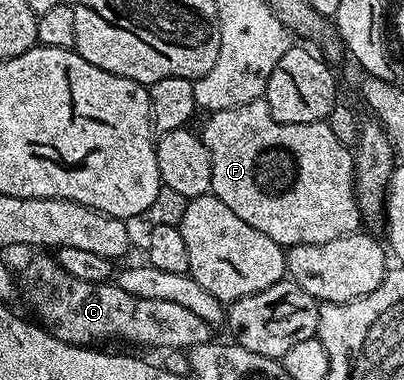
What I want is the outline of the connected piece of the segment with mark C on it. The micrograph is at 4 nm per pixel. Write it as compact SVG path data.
M41 255L45 257L37 257L29 266L25 269L25 281L29 285L33 285L33 307L37 311L38 315L42 317L40 320L44 322L46 326L51 327L51 332L54 337L59 338L60 341L65 341L69 345L84 345L86 347L92 346L94 343L101 343L97 341L109 341L114 337L117 341L130 341L133 345L150 345L153 349L159 349L158 351L166 350L184 350L196 349L198 345L207 343L211 340L211 327L199 317L195 315L195 311L187 311L187 307L179 307L179 303L171 303L170 301L164 301L163 299L139 299L135 295L127 295L127 291L120 289L116 283L106 283L104 281L96 281L95 283L87 283L86 281L80 281L75 279L71 275L67 275L67 271L63 271L63 267L59 267L56 260L49 255Z

